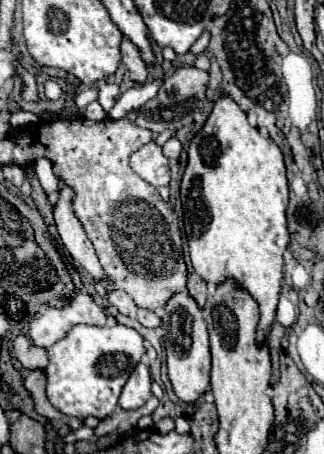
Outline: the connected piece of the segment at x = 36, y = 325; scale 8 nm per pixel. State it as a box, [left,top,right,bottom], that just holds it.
[29,290,107,348]

